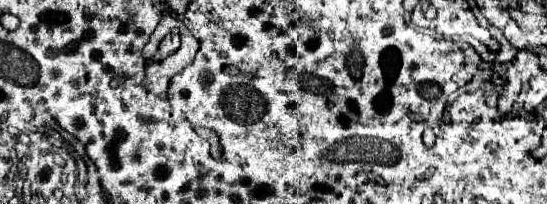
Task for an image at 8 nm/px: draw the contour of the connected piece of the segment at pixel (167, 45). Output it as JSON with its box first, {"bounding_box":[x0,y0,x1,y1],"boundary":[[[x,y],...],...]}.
{"bounding_box":[152,28,180,62],"boundary":[[[174,28],[174,30],[170,30],[164,38],[162,38],[162,42],[160,42],[160,50],[156,52],[156,56],[152,58],[152,62],[160,62],[160,60],[164,60],[168,54],[172,54],[176,48],[180,46],[180,34],[178,34],[178,28]]]}

